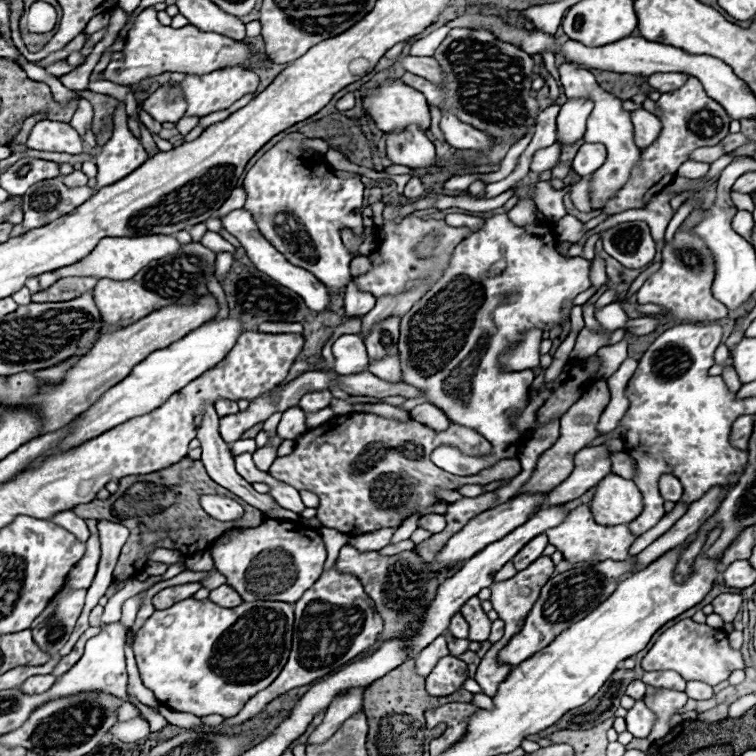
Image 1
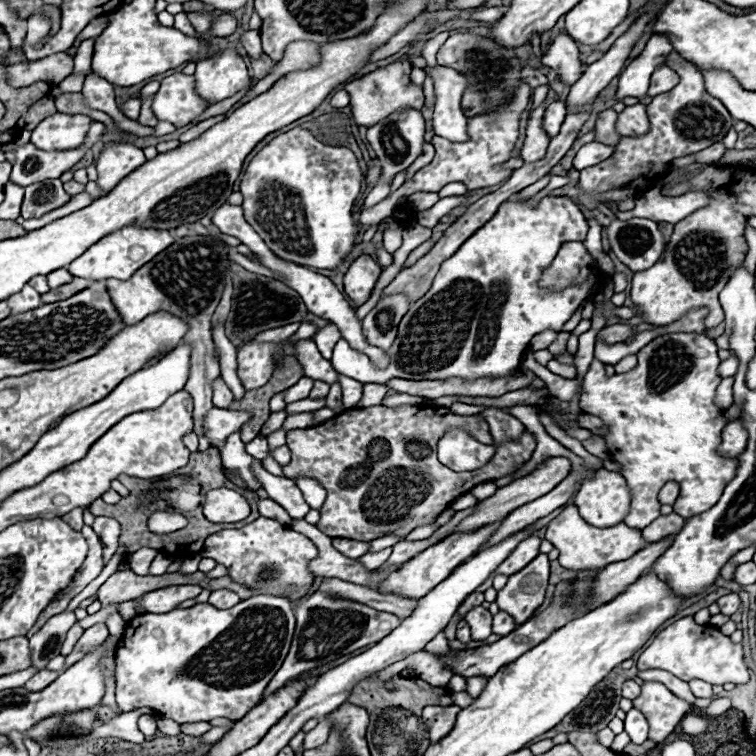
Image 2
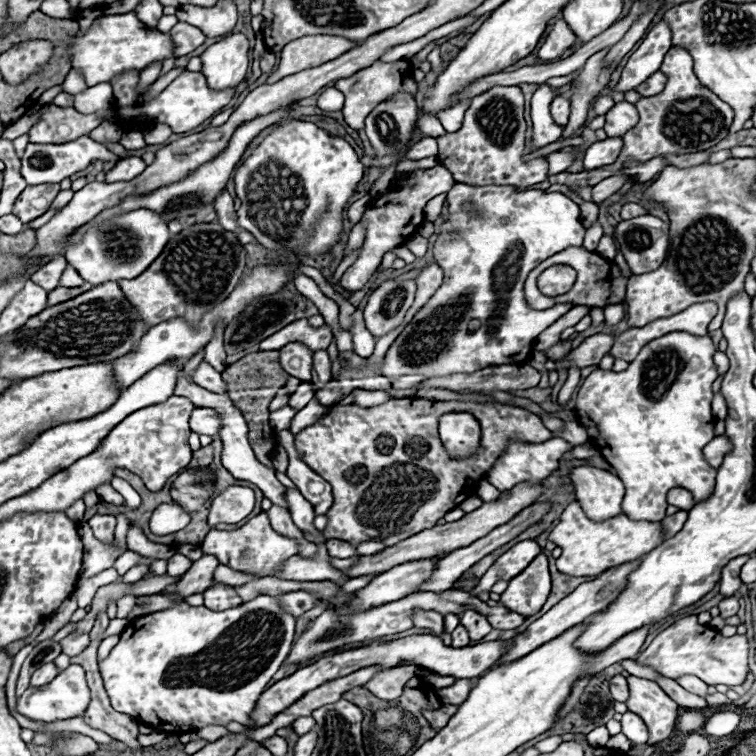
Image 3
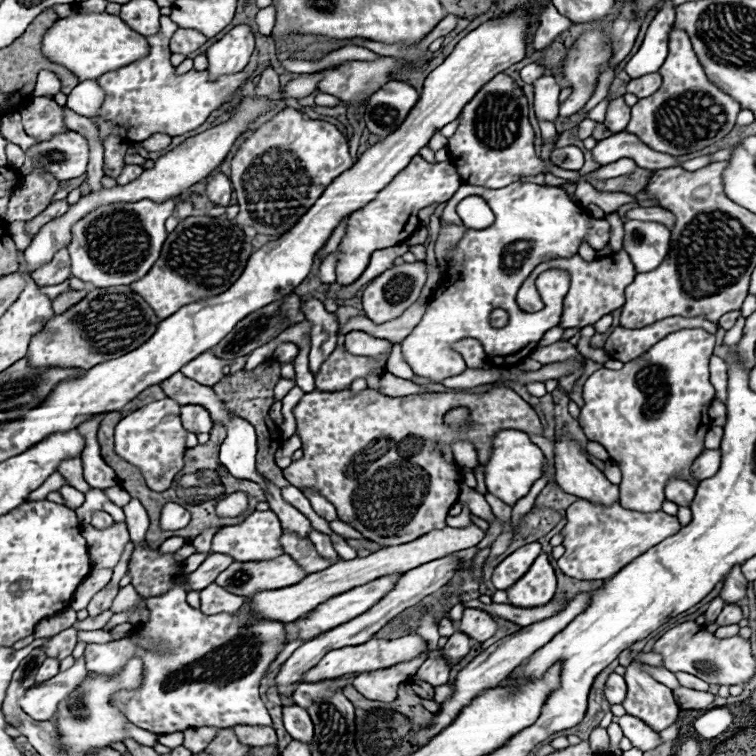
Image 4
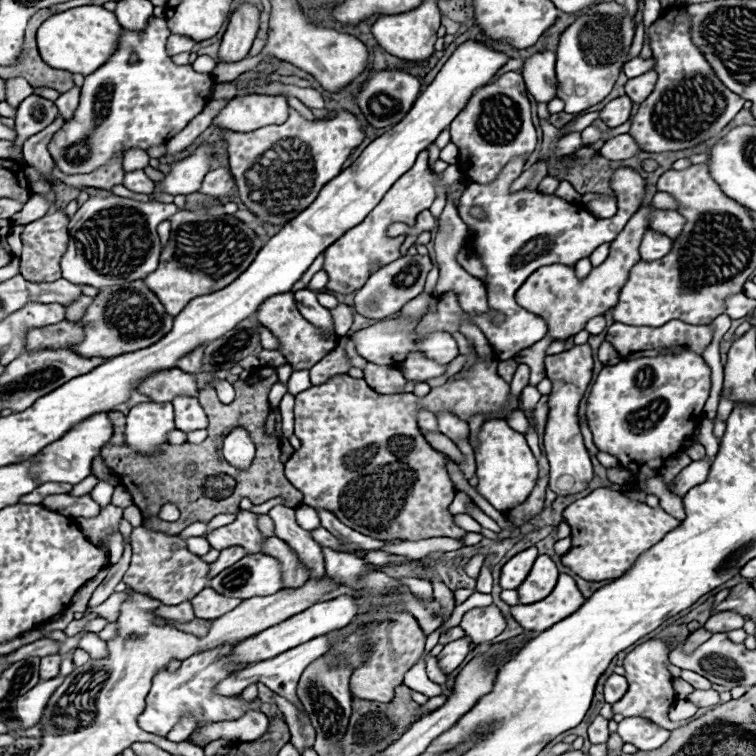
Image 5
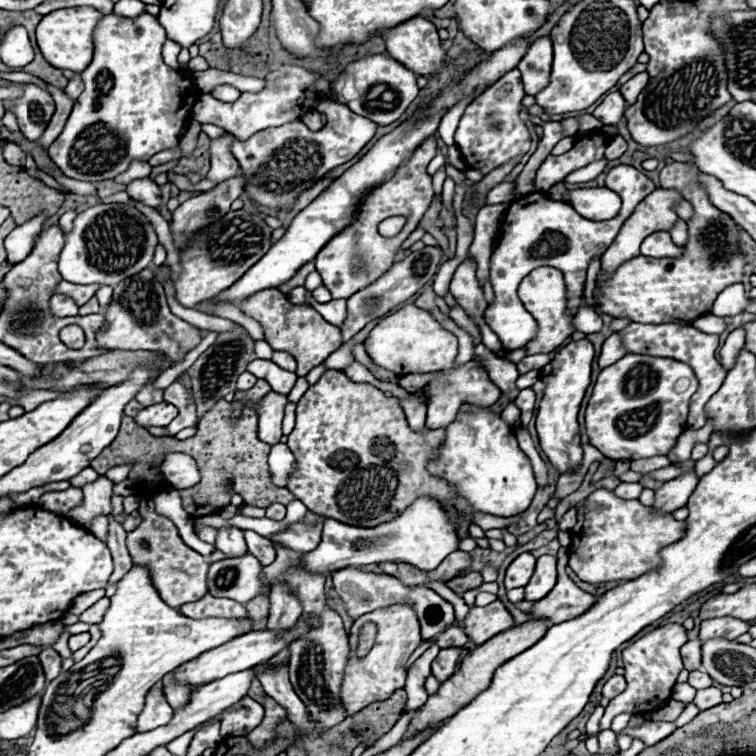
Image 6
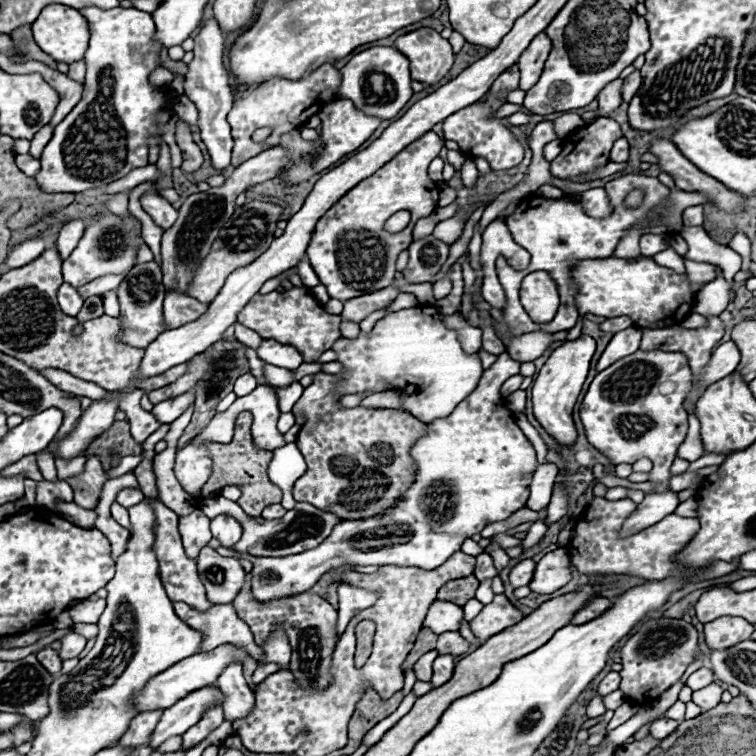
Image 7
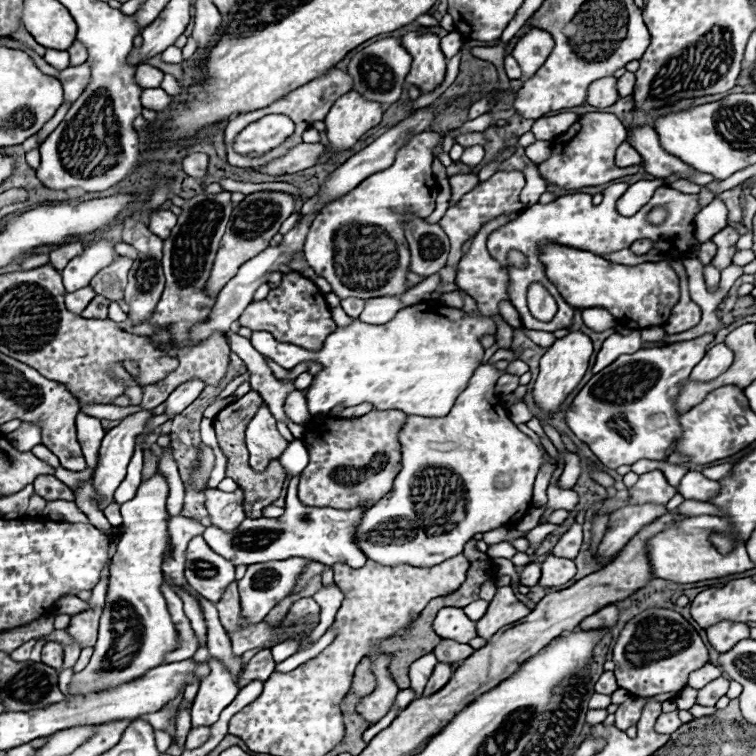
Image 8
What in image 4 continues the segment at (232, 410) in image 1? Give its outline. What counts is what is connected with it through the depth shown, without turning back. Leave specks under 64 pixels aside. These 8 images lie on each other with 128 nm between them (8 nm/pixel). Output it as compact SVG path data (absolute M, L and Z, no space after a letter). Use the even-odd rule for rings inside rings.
M204 352L202 356L194 358L190 364L186 364L186 368L182 368L180 372L192 380L196 380L198 384L204 384L204 386L214 386L218 384L224 374L222 374L222 366L224 366L224 360L216 358L214 354L210 352Z

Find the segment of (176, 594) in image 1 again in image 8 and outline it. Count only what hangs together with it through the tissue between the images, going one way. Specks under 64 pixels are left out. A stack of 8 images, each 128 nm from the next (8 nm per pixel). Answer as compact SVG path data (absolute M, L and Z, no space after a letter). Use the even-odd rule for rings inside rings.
M206 490L204 494L212 526L224 532L234 532L234 528L238 528L238 524L246 518L242 510L242 490L236 490L234 494L222 490Z

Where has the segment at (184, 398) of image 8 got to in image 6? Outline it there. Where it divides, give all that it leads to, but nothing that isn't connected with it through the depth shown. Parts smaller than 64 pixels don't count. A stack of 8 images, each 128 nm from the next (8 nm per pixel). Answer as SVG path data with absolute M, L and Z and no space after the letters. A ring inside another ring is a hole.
M162 402L162 404L152 404L152 406L142 408L134 416L134 420L142 428L152 428L152 426L168 426L176 416L178 416L178 408Z

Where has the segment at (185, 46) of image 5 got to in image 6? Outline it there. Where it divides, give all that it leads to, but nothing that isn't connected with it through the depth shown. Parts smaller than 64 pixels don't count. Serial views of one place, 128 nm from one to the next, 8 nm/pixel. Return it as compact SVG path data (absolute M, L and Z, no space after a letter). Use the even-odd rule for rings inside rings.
M166 40L164 42L164 52L162 52L162 56L164 56L164 62L168 62L174 70L178 70L180 68L180 64L176 62L176 56L178 56L178 52L182 50L182 46L180 44L176 44L176 42L172 42L172 40Z

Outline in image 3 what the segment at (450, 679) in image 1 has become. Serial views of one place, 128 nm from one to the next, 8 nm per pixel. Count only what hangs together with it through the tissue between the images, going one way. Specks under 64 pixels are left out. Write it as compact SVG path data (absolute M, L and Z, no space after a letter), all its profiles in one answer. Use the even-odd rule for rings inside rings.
M386 666L362 668L362 670L352 672L352 674L348 674L348 676L330 680L330 682L318 686L318 688L312 690L312 692L306 692L306 696L302 696L302 700L296 700L290 708L286 708L286 712L280 712L266 728L252 730L252 732L250 732L250 738L252 738L254 742L262 742L262 740L266 740L268 736L274 736L276 730L286 728L286 726L292 726L296 718L300 718L300 716L310 716L316 708L340 700L344 692L348 692L350 688L356 688L356 686L364 686L364 684L370 682L378 672L384 672L384 670L390 670L390 668L386 668Z

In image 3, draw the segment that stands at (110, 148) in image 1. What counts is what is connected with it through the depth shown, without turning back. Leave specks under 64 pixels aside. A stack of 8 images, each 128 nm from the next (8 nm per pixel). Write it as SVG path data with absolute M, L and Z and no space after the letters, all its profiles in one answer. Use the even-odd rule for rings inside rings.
M128 156L128 158L120 158L116 162L114 168L110 168L106 172L106 182L128 182L132 178L136 178L138 174L142 174L146 168L146 164L142 162L140 156Z

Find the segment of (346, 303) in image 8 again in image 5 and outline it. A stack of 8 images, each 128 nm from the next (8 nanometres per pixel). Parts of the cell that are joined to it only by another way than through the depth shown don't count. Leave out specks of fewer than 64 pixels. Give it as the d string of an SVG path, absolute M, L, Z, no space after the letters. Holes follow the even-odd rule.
M404 256L398 258L386 266L382 266L380 270L376 270L368 282L358 290L358 294L354 296L354 308L358 310L358 314L366 316L366 318L376 318L376 320L384 320L392 314L396 314L406 302L410 302L412 298L416 298L422 290L424 290L424 282L426 282L426 274L432 270L432 260L430 256Z

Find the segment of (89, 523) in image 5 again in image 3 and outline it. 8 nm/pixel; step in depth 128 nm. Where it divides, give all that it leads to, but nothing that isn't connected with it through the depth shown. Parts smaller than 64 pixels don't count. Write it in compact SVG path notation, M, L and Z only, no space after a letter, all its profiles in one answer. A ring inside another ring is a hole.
M86 522L80 524L78 534L84 542L84 562L82 562L82 570L80 570L80 580L88 580L106 568L112 568L114 560L118 558L116 544L112 542L110 546L106 546L106 544L98 542Z

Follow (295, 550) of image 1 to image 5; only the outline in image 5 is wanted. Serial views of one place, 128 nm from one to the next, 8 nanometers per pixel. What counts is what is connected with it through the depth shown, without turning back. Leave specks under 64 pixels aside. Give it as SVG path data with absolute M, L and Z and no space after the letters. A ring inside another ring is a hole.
M242 510L232 524L222 526L208 534L210 546L216 550L224 550L230 546L242 546L246 554L260 554L268 536L260 532L258 516L260 514Z

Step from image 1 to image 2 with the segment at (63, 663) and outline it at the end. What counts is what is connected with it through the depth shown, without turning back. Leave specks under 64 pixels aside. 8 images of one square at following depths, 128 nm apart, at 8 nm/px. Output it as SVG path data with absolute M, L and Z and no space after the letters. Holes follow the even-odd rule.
M94 624L94 626L90 626L82 636L80 636L80 640L76 642L76 646L74 646L74 650L66 656L66 668L70 666L70 664L76 664L78 660L82 660L82 656L94 646L94 644L102 644L104 640L108 638L108 628L106 628L106 624Z

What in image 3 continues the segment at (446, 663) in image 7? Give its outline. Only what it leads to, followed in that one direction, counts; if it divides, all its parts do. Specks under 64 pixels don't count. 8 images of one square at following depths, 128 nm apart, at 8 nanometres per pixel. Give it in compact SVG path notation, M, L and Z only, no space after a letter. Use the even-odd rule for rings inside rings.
M460 624L460 626L452 632L452 646L454 646L454 648L460 648L460 646L468 646L468 644L470 644L468 632L466 632L466 628Z

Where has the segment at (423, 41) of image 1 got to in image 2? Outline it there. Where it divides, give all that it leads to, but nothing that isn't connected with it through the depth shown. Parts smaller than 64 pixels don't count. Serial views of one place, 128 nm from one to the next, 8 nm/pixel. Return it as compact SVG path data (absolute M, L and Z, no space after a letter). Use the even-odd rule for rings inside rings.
M440 32L440 34L436 34L434 38L426 40L426 44L424 44L424 48L422 48L422 56L426 58L428 64L436 64L436 52L438 52L438 48L448 40L448 36L450 36L450 32Z

